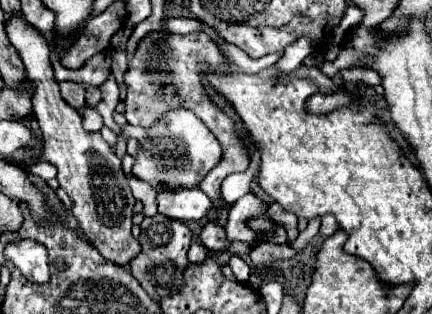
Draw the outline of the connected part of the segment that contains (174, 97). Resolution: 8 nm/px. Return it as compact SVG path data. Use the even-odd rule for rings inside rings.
M194 31L188 35L172 35L172 33L150 33L140 43L132 57L130 69L124 75L124 83L128 87L128 97L122 115L130 125L142 125L150 127L156 119L160 119L170 107L186 107L194 111L204 123L208 123L208 129L220 139L220 145L224 149L222 161L204 177L200 183L200 189L218 203L220 199L220 185L224 177L230 173L246 171L248 169L248 145L238 137L234 129L234 121L222 113L206 95L204 91L204 69L224 67L226 61L218 49L218 45L204 33Z

